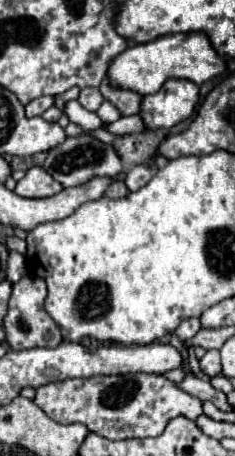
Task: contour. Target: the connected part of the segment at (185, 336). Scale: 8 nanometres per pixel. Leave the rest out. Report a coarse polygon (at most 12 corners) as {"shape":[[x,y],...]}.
{"shape":[[186,318],[176,328],[182,340],[194,338],[202,326],[198,318]]}

